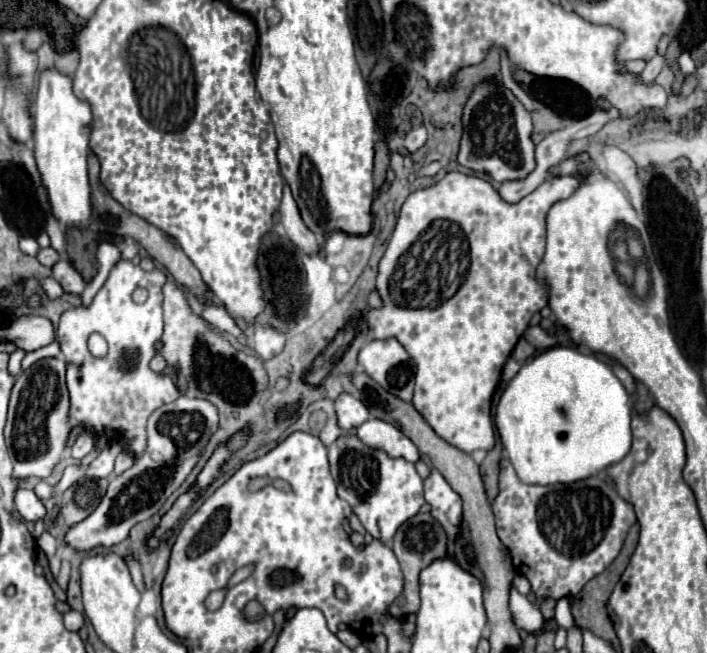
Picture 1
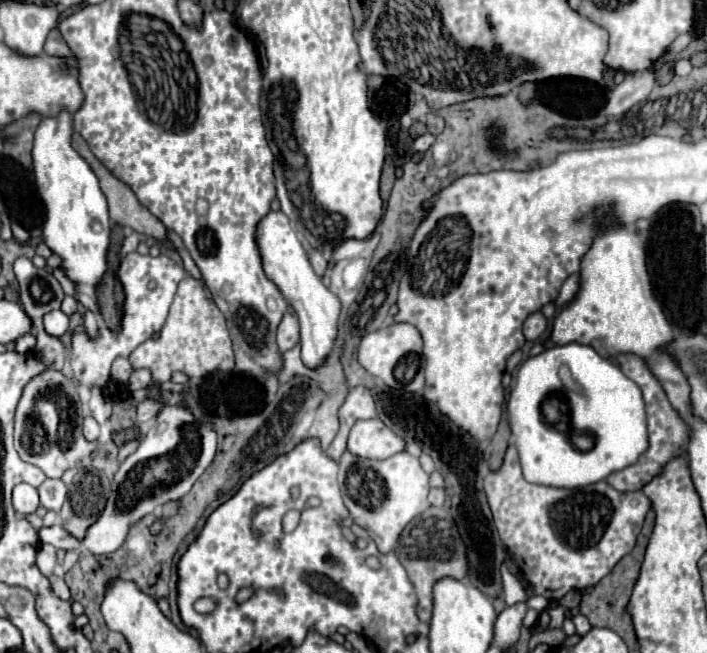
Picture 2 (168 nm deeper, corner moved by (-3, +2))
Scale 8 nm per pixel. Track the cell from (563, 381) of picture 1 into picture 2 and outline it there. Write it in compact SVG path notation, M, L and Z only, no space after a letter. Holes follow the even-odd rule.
M553 346L525 360L519 366L515 386L507 400L507 414L523 476L531 484L557 488L587 486L605 480L611 472L623 470L647 450L645 404L639 386L629 380L613 360L599 356L591 346ZM561 366L569 370L573 378L571 386L565 386L559 378ZM551 394L563 394L569 404L569 420L573 428L571 436L545 422L543 402ZM579 438L587 438L593 444L579 450L573 444L579 442Z

